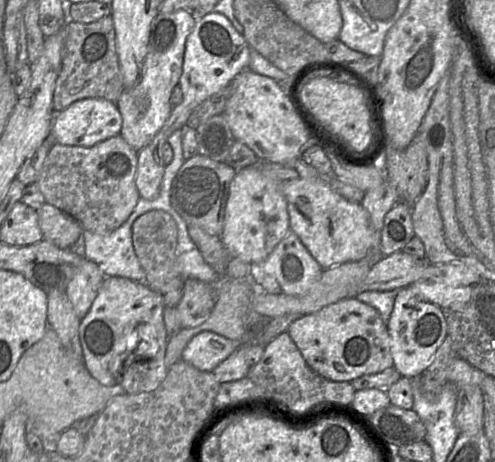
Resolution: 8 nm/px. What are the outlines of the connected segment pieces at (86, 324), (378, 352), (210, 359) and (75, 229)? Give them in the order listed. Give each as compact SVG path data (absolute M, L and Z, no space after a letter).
M121 276L105 277L79 326L84 364L90 375L103 386L112 386L123 375L124 363L132 354L161 365L169 339L163 320L164 307L161 296L147 284Z
M356 298L342 299L315 313L303 315L293 321L286 332L301 352L307 365L315 373L331 381L351 382L362 375L376 374L393 366L387 324L375 308Z
M203 331L190 340L183 350L181 360L200 371L212 372L240 346L242 346L241 341Z
M46 202L37 209L37 213L44 240L61 249L70 249L83 234L80 224L54 205Z

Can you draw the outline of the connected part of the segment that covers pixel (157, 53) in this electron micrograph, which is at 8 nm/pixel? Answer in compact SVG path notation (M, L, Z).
M178 10L172 13L158 13L152 21L140 79L134 87L123 90L116 104L122 117L120 135L136 152L152 140L170 115L170 95L179 83L186 40L197 17L189 11Z

